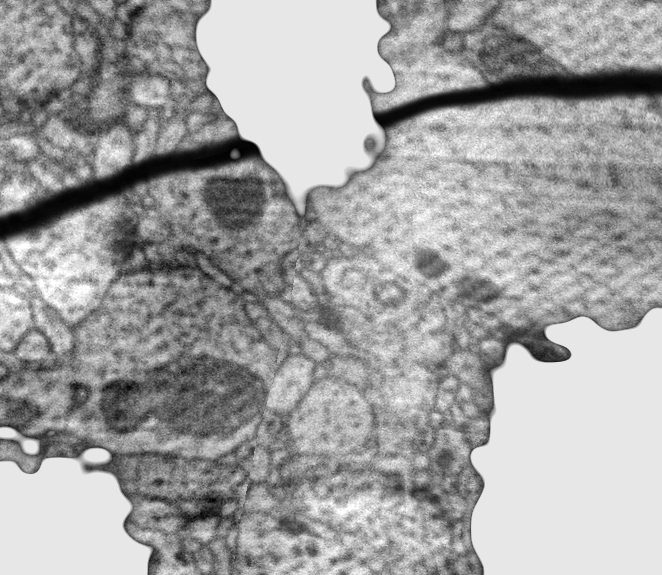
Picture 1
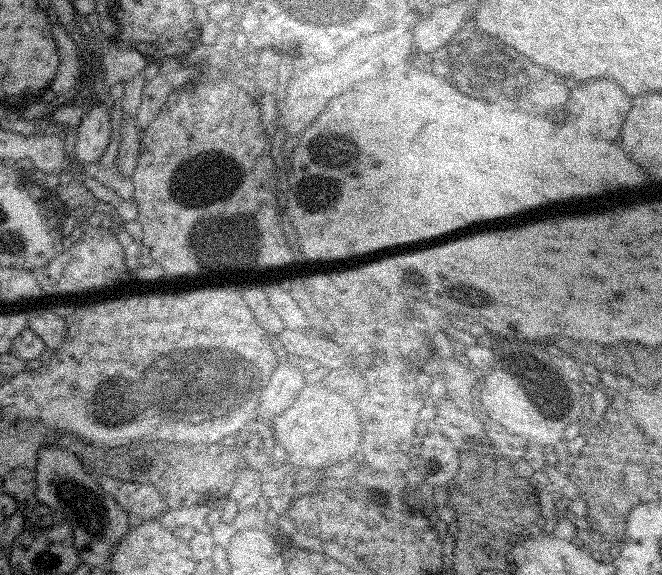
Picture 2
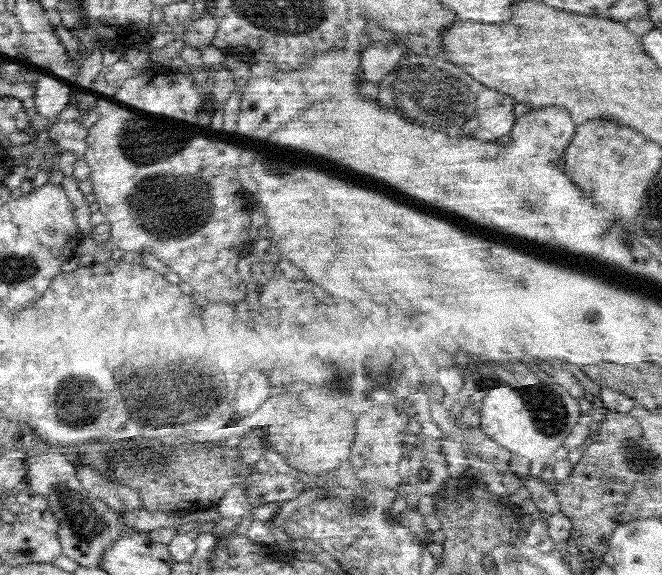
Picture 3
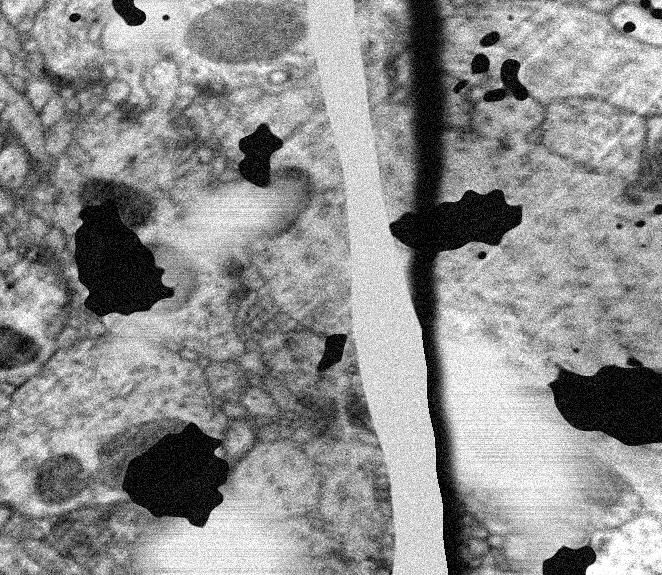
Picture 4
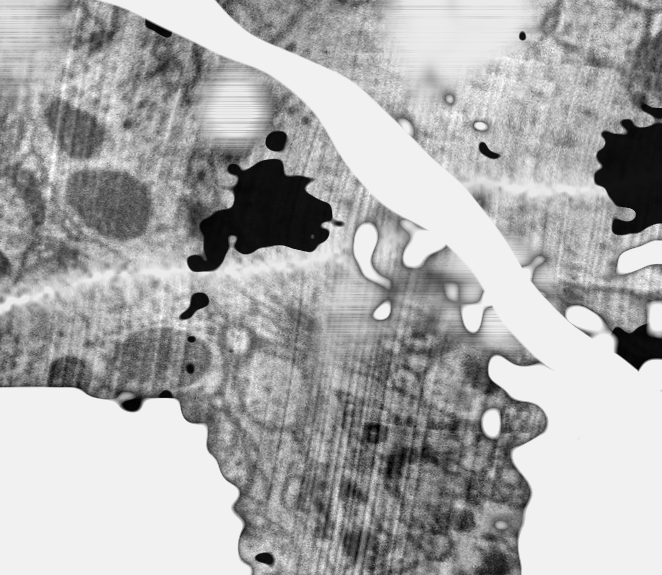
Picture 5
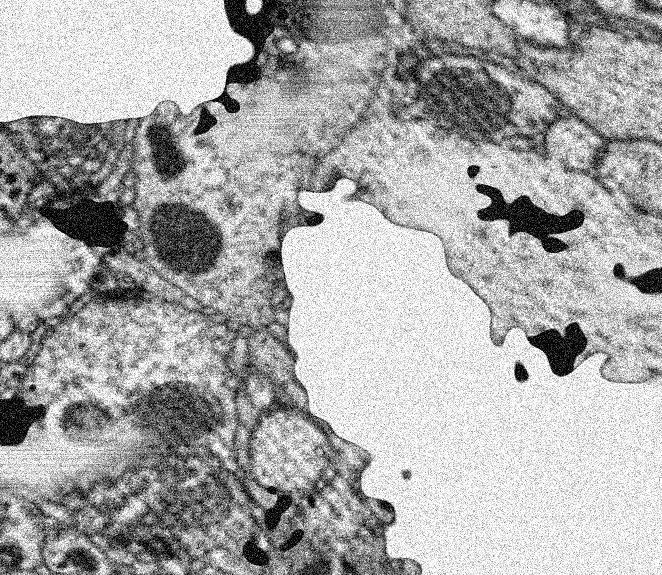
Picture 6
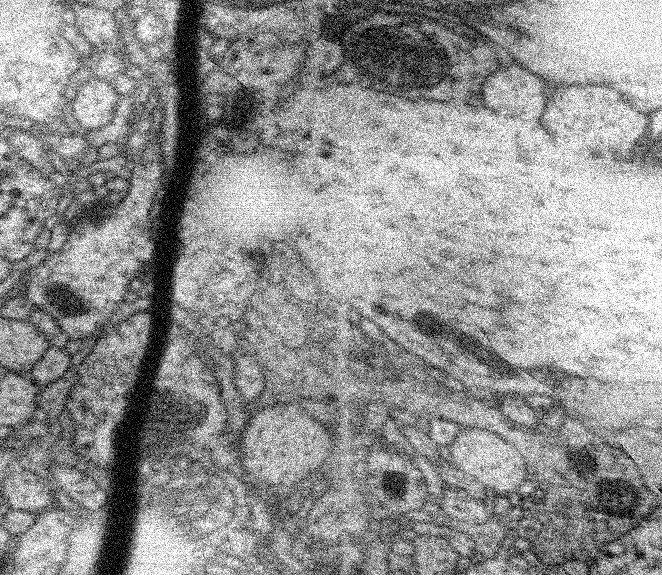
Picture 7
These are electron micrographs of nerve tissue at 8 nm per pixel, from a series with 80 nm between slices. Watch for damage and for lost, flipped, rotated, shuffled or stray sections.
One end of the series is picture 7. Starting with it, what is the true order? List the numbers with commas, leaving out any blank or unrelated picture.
7, 6, 5, 4, 3, 2, 1

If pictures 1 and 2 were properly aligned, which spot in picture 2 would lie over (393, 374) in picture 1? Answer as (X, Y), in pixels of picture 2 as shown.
(377, 382)

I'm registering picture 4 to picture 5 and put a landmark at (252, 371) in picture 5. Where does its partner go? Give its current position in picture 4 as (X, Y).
(256, 460)

